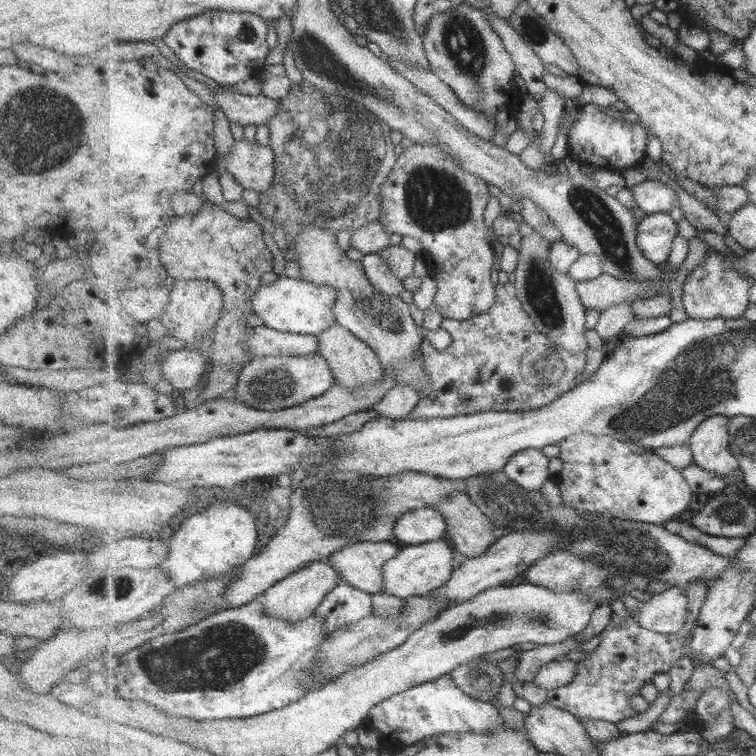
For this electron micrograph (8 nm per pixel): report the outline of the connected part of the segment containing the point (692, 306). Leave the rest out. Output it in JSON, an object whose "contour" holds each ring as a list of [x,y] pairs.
{"contour":[[[707,246],[705,260],[686,277],[682,288],[682,304],[691,319],[741,318],[752,303],[748,293],[750,280],[728,266],[724,262],[724,256],[725,253]]]}

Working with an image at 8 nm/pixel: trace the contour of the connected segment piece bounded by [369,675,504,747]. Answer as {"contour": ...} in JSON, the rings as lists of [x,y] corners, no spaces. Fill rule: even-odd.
{"contour":[[[449,675],[392,696],[372,708],[369,718],[378,736],[385,736],[389,744],[403,747],[413,746],[416,742],[446,732],[492,734],[504,726],[503,718],[494,703],[471,698]]]}

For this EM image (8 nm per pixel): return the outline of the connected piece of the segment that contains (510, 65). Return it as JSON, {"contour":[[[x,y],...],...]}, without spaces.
{"contour":[[[461,3],[459,6],[432,16],[427,23],[426,30],[427,34],[423,35],[424,48],[432,66],[431,70],[453,89],[464,105],[487,113],[491,118],[493,115],[499,114],[501,110],[513,113],[521,104],[524,96],[519,93],[519,89],[513,82],[515,76],[519,75],[516,62],[505,49],[503,39],[497,34],[488,14],[483,9]]]}

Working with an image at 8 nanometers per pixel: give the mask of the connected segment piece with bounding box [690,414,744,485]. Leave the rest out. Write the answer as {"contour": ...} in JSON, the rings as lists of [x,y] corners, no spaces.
{"contour":[[[719,414],[707,418],[691,438],[694,465],[705,470],[725,475],[730,484],[743,482],[736,472],[741,469],[740,462],[731,454],[731,436],[729,432],[729,417]]]}

